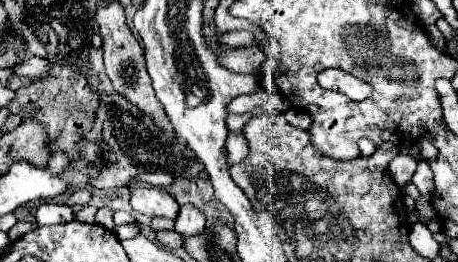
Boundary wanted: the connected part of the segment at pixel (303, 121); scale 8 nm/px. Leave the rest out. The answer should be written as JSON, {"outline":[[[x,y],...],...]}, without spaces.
{"outline":[[[301,109],[289,110],[285,113],[285,118],[291,126],[296,128],[309,129],[309,125],[311,125],[311,117]]]}

